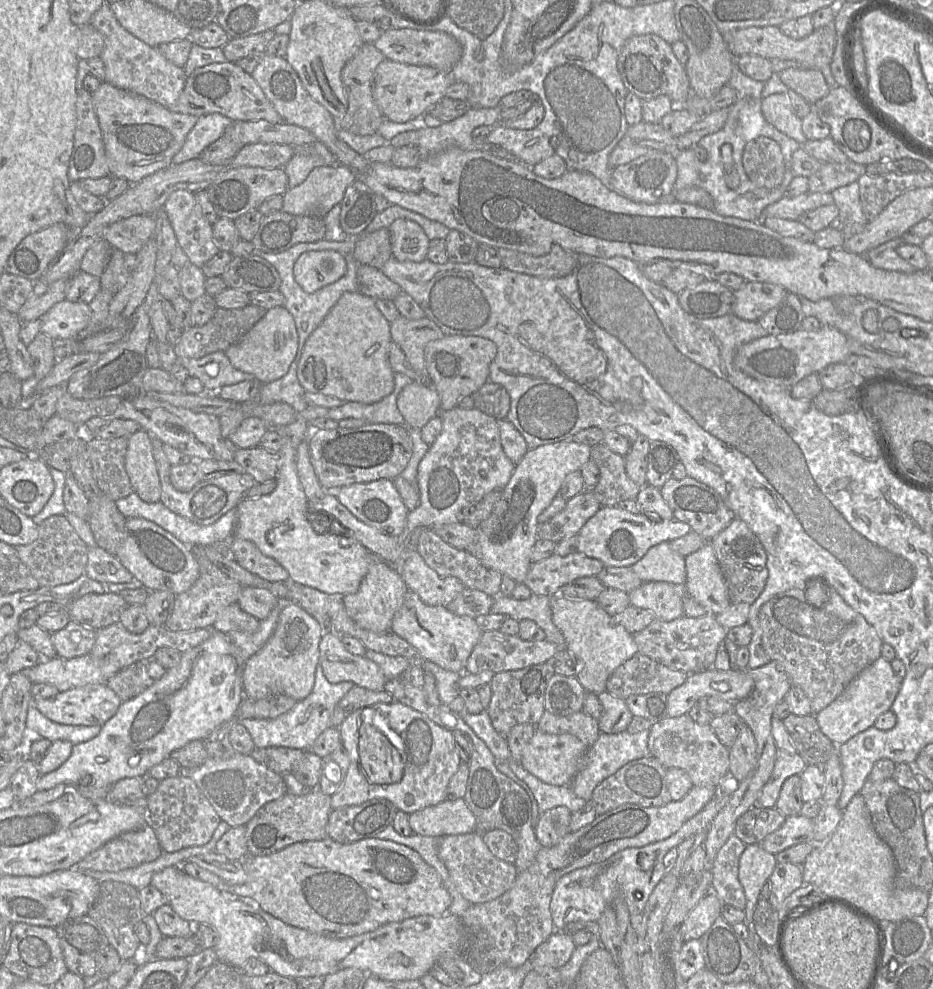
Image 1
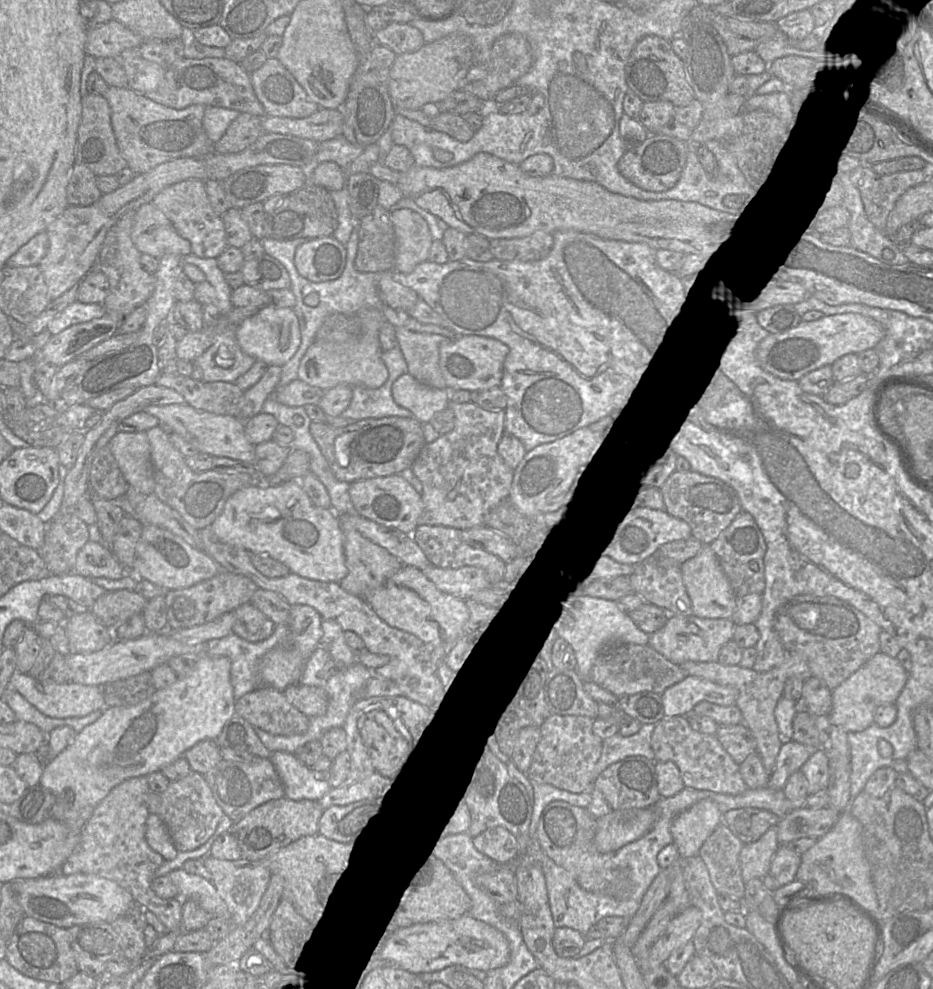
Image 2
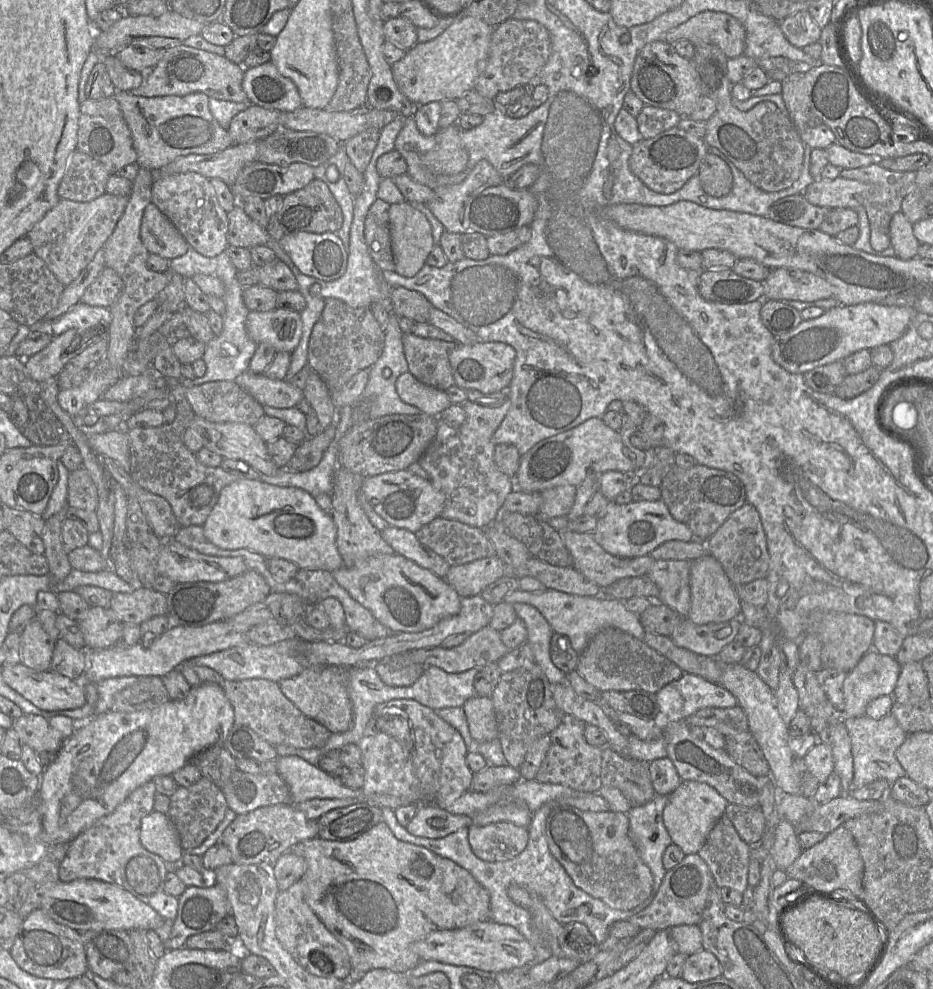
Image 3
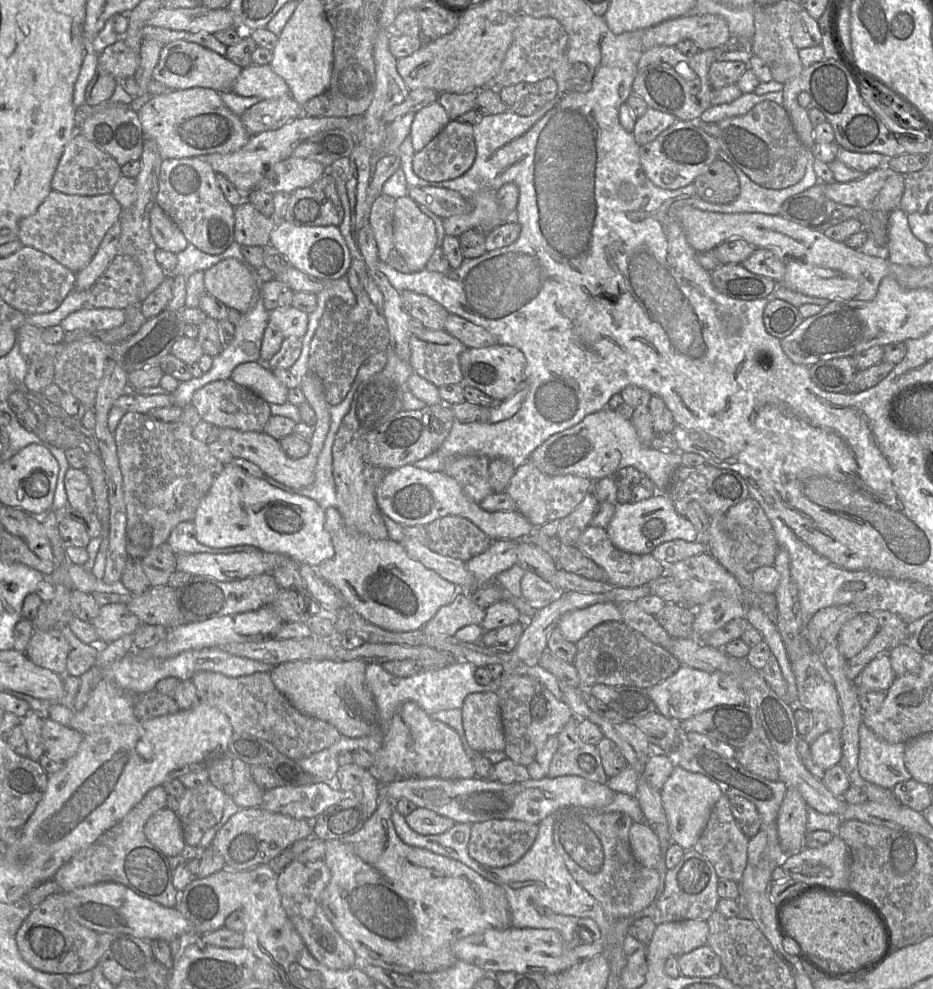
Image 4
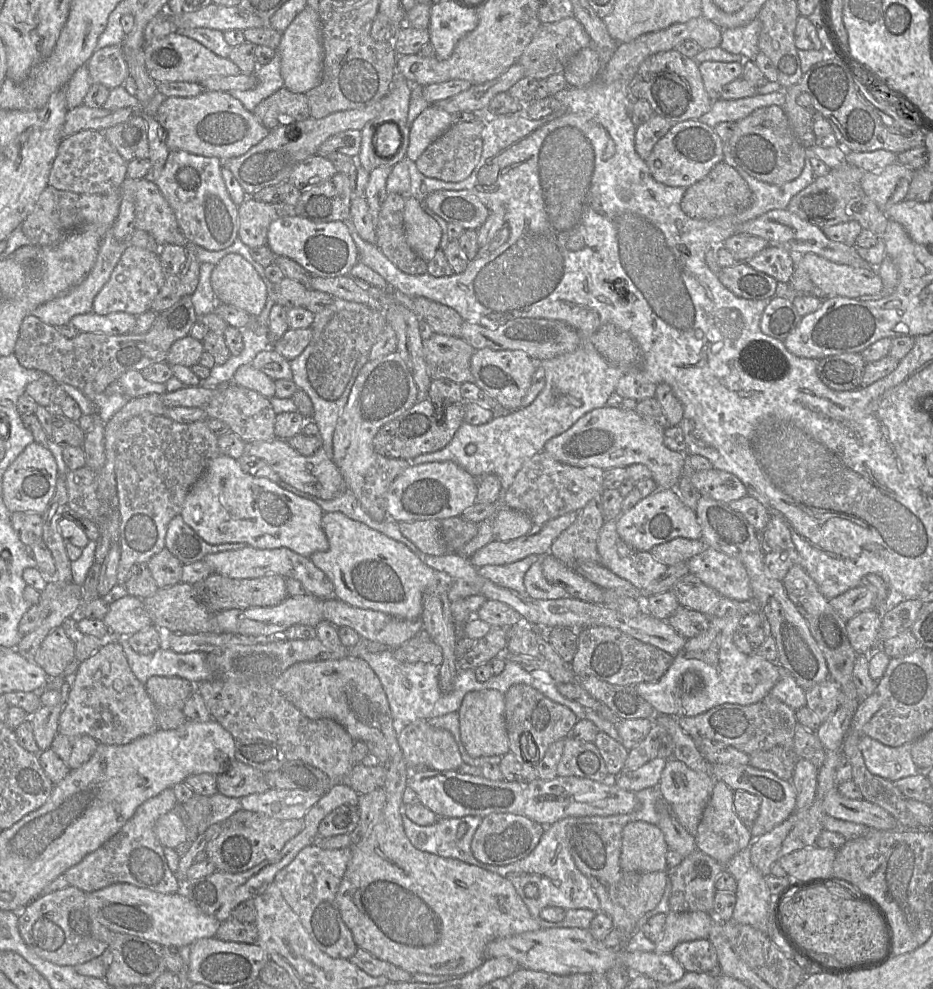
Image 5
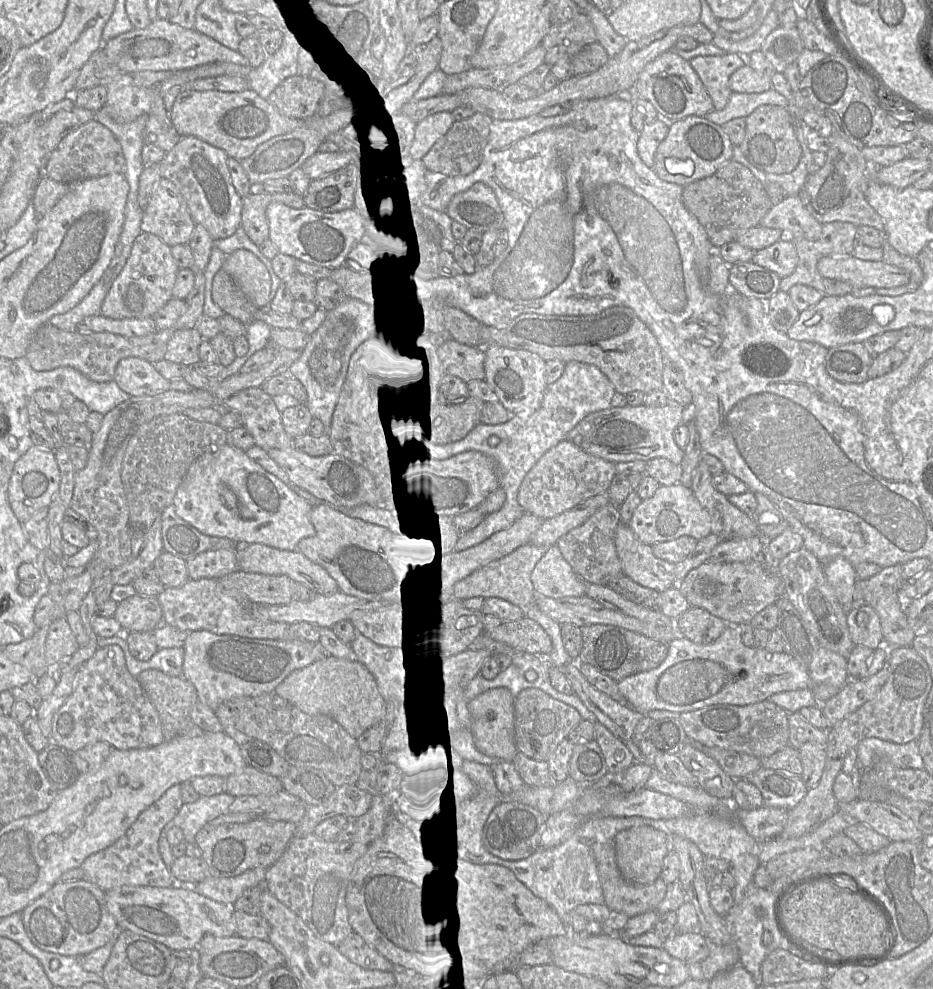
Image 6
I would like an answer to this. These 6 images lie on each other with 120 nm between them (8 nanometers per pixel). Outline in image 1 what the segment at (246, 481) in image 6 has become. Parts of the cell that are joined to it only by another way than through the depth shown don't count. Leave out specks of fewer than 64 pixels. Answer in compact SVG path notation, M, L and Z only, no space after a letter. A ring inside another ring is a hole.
M282 437L282 447L279 451L279 469L278 469L278 473L276 476L277 486L271 493L269 493L267 495L262 495L262 496L256 497L256 498L244 498L238 503L238 505L236 507L236 509L237 509L237 523L235 526L233 537L237 537L237 538L241 538L241 539L245 539L245 540L249 540L249 541L253 542L265 556L268 556L270 558L275 559L280 565L282 565L288 571L289 578L297 583L315 588L315 589L322 591L324 593L327 593L327 594L344 596L346 594L355 593L358 591L363 578L365 577L365 575L368 572L368 569L369 569L371 562L373 561L374 557L376 557L376 556L374 556L360 542L354 540L349 535L332 533L333 530L336 530L335 528L338 528L335 523L333 523L333 525L327 525L327 526L322 526L322 525L319 526L314 521L312 523L312 521L311 521L312 519L318 521L318 519L321 518L320 521L323 523L329 522L329 520L328 520L328 518L327 519L322 518L321 516L318 516L319 517L318 518L315 515L311 515L311 514L309 516L307 516L308 515L309 500L307 499L307 497L303 491L303 488L301 486L301 483L299 481L299 477L297 474L296 452L297 452L297 448L295 448L293 446L292 442L288 438Z

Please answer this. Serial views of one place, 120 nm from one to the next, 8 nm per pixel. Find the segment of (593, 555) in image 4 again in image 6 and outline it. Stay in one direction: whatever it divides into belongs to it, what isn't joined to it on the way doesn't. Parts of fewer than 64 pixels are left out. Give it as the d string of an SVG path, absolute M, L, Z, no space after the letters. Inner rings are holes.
M619 523L615 546L623 574L641 586L662 593L678 585L676 566L653 553L653 545L643 543L632 529Z

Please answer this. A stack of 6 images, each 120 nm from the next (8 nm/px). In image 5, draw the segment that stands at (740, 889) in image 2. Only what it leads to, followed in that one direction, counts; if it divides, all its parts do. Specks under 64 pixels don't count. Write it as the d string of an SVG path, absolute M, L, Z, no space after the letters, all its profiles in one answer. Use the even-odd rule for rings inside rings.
M716 781L696 831L696 849L724 866L739 851L750 846L752 842L750 828L740 820L734 810L734 791L726 783Z

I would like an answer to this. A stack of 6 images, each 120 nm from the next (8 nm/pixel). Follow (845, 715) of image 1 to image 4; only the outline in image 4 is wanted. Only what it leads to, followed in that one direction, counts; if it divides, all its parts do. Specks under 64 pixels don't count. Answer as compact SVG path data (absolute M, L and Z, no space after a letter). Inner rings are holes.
M888 653L877 655L865 666L855 681L859 697L860 693L865 692L887 692L895 677Z

